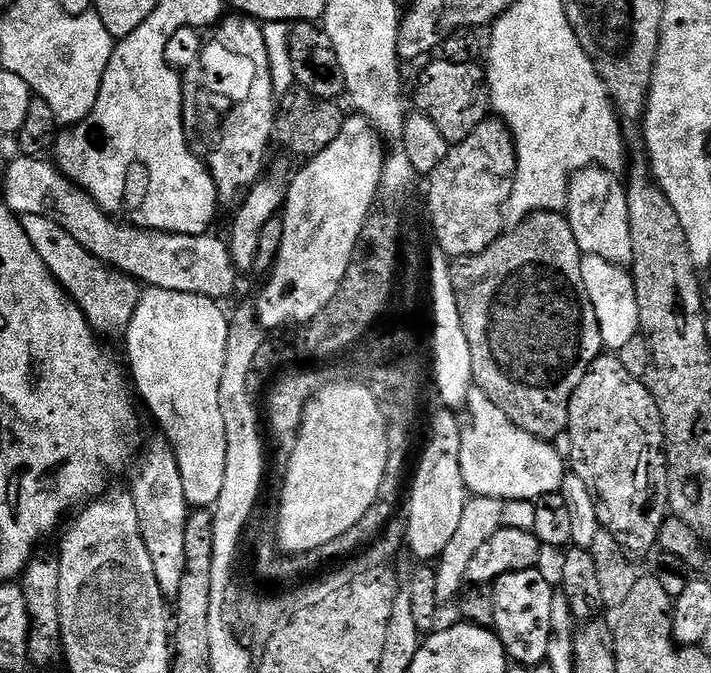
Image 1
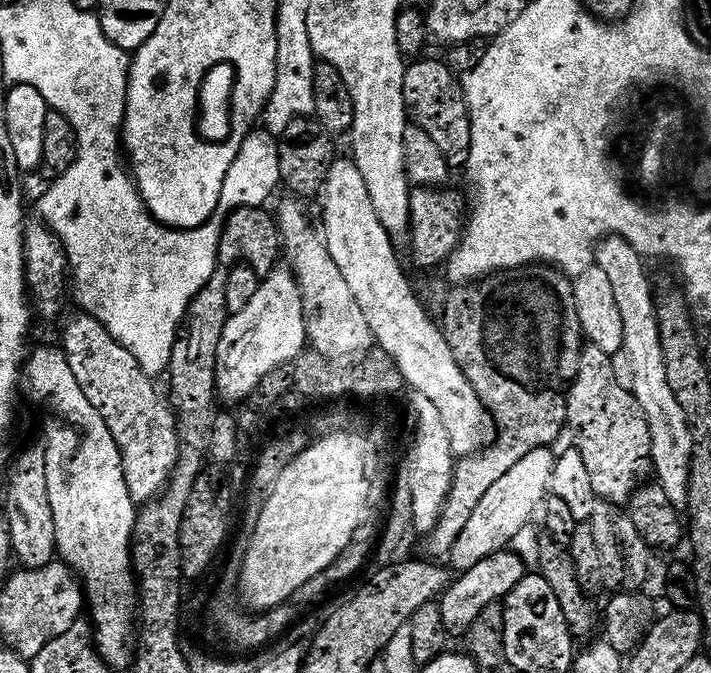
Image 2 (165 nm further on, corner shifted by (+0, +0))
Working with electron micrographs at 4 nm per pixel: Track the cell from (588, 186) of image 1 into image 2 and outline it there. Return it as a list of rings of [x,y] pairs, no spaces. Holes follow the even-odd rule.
[[[610,236],[597,244],[594,264],[604,271],[606,278],[610,278],[610,286],[614,286],[614,300],[623,326],[622,348],[641,386],[636,394],[639,399],[648,398],[650,404],[644,412],[644,421],[651,440],[649,459],[654,474],[656,472],[658,476],[658,486],[671,505],[682,508],[688,501],[689,470],[695,455],[695,443],[687,433],[689,425],[665,378],[664,349],[660,346],[660,327],[656,325],[652,284],[648,281],[648,272],[640,256],[641,253],[631,244],[617,236]]]

